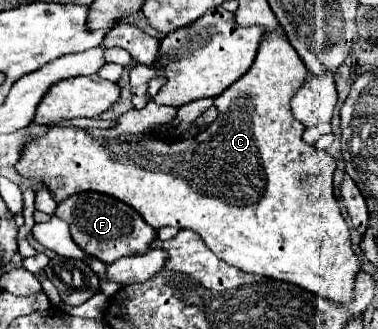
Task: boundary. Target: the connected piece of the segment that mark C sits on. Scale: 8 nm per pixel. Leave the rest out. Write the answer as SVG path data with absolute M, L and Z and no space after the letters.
M268 35L260 43L256 63L240 83L232 83L228 91L214 101L220 115L216 123L186 141L142 139L140 143L118 143L116 139L92 139L84 129L50 127L42 139L32 139L24 155L16 163L16 171L24 177L42 181L62 201L72 193L98 191L132 205L154 229L176 227L192 229L202 235L204 243L222 261L246 273L258 273L276 281L292 283L312 291L336 305L348 305L354 299L356 275L362 261L352 249L350 229L340 213L332 189L336 159L308 145L302 139L304 125L292 117L290 99L306 79L308 69L290 47L284 35Z

